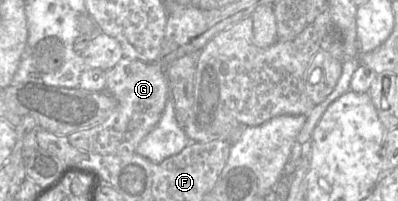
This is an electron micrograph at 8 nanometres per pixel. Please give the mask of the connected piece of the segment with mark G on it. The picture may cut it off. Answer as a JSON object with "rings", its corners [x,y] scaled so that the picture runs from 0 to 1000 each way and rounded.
{"rings":[[[309,284],[266,363],[266,458],[294,498],[276,577],[256,612],[168,677],[173,711],[206,751],[307,771],[342,761],[352,706],[397,617],[412,552],[427,433],[415,343],[389,308]]]}

